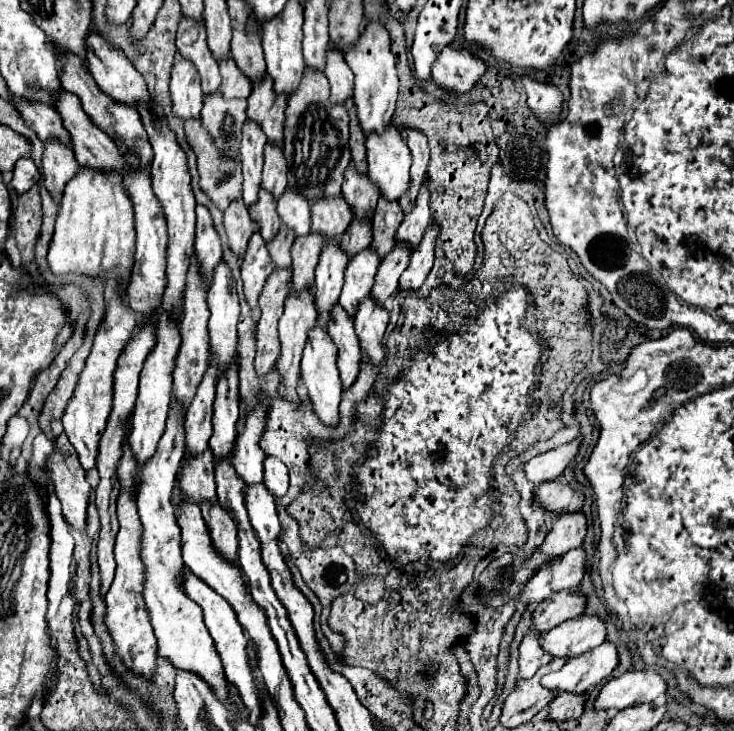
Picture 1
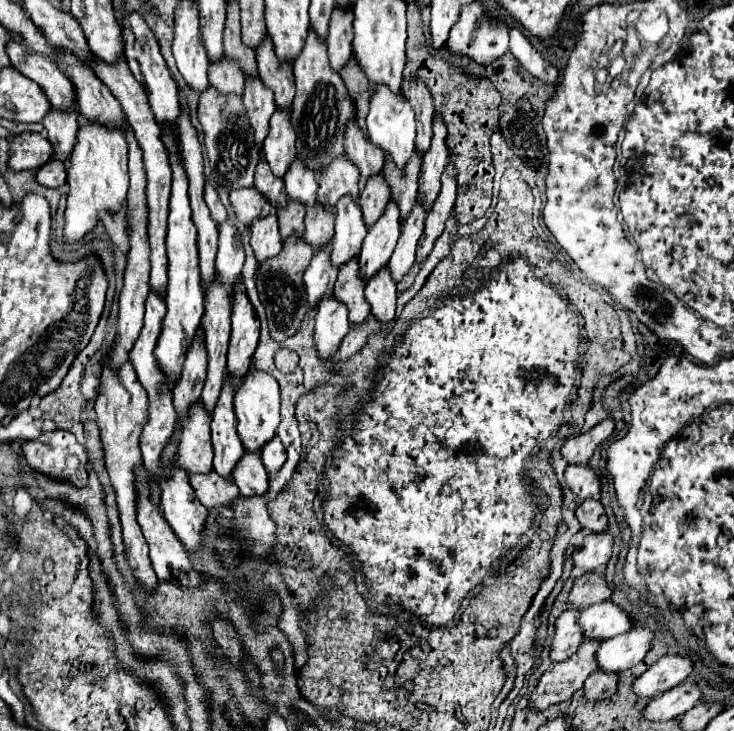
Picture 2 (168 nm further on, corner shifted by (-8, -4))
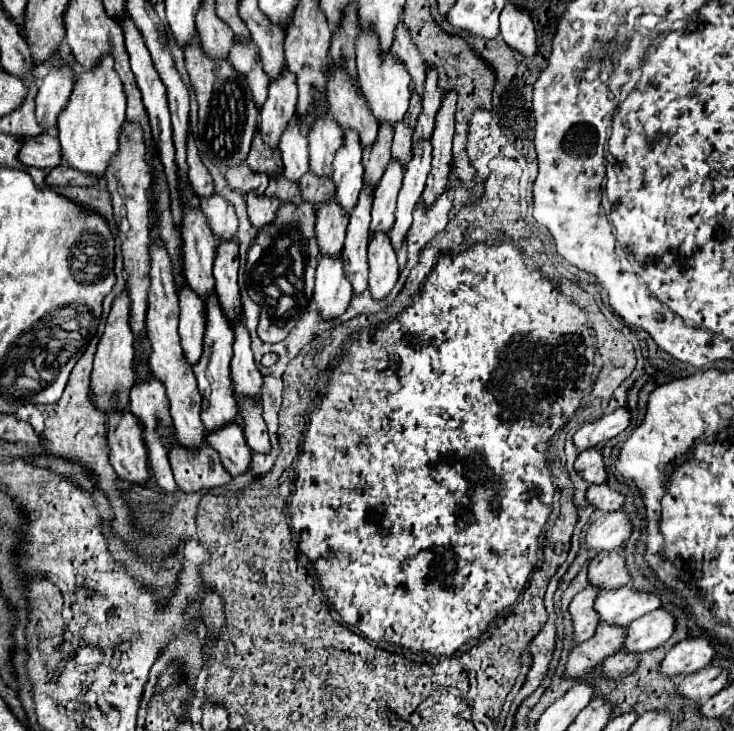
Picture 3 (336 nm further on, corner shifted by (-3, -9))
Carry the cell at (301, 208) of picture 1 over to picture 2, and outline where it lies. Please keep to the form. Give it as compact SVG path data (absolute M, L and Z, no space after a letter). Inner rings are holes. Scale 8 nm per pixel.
M299 161L291 167L291 173L285 177L285 189L287 189L287 199L297 201L305 207L313 207L317 203L317 177L315 173L307 173Z

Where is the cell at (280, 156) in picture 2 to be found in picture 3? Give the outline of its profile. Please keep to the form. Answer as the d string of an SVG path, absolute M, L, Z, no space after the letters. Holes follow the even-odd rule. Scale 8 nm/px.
M284 68L282 74L274 82L270 82L268 98L260 108L260 132L262 138L266 138L266 144L274 148L278 146L282 130L288 126L296 112L296 100L296 78L294 74L290 74L288 68Z

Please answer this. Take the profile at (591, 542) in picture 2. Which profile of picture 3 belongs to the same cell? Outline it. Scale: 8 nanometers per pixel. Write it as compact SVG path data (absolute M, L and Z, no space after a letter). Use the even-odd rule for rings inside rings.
M614 510L598 516L586 534L586 544L598 550L616 550L620 548L632 534L632 522L628 520L626 512Z

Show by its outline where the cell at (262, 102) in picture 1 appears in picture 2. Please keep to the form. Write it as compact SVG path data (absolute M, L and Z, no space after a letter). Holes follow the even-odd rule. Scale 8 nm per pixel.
M263 41L263 49L257 53L257 65L259 65L259 79L265 87L269 87L275 93L277 109L287 111L295 97L295 79L291 65L279 65L275 61L275 53L271 53L271 41Z

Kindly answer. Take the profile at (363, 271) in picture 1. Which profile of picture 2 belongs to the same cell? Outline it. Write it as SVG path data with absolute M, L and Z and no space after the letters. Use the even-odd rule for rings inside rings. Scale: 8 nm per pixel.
M387 203L383 217L369 229L359 253L359 277L363 279L363 283L367 283L371 277L387 267L387 261L397 245L399 231L399 209L395 203Z

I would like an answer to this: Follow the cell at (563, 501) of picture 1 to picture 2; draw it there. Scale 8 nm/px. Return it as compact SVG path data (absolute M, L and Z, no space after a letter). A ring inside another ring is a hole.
M569 465L565 469L565 483L573 491L573 495L581 501L599 497L601 483L597 481L589 465Z

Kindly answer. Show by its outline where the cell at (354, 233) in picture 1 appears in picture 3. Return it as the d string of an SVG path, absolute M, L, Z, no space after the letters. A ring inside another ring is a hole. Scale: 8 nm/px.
M388 122L380 124L378 138L372 146L364 148L364 180L372 186L378 184L378 178L382 178L382 170L386 170L386 164L390 162L390 146L392 146L392 126Z

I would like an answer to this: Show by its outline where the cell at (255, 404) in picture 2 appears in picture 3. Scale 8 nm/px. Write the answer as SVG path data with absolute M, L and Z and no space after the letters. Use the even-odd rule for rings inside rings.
M244 318L234 320L234 358L232 358L232 378L234 378L234 394L238 398L260 398L258 390L262 386L262 376L252 358L250 350L250 334L244 324Z

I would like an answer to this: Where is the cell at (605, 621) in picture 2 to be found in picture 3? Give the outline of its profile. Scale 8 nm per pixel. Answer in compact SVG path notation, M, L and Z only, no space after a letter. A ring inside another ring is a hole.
M620 586L614 590L604 590L598 596L596 610L602 620L628 626L632 620L640 618L654 608L660 608L660 598L652 592L634 590L630 586Z

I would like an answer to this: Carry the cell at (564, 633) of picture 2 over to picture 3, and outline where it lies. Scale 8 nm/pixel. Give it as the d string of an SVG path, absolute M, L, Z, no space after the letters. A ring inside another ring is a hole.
M586 586L580 590L572 604L570 604L570 614L572 614L572 624L574 624L574 644L584 642L584 638L594 636L594 630L598 626L598 612L594 610L594 600L602 592L600 586Z

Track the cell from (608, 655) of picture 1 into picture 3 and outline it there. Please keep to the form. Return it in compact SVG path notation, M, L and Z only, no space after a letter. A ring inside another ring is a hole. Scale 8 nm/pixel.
M656 608L628 626L624 648L634 652L658 648L674 634L674 628L676 616L672 612L666 612L664 608Z

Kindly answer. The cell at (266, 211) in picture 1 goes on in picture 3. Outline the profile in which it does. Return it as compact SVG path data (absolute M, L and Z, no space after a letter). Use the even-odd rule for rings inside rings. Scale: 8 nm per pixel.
M256 130L256 134L254 134L254 140L252 140L250 154L248 154L246 162L248 162L248 166L250 166L252 170L266 172L266 174L278 174L278 172L284 170L282 158L280 158L280 150L270 148L270 146L262 140L260 130Z

